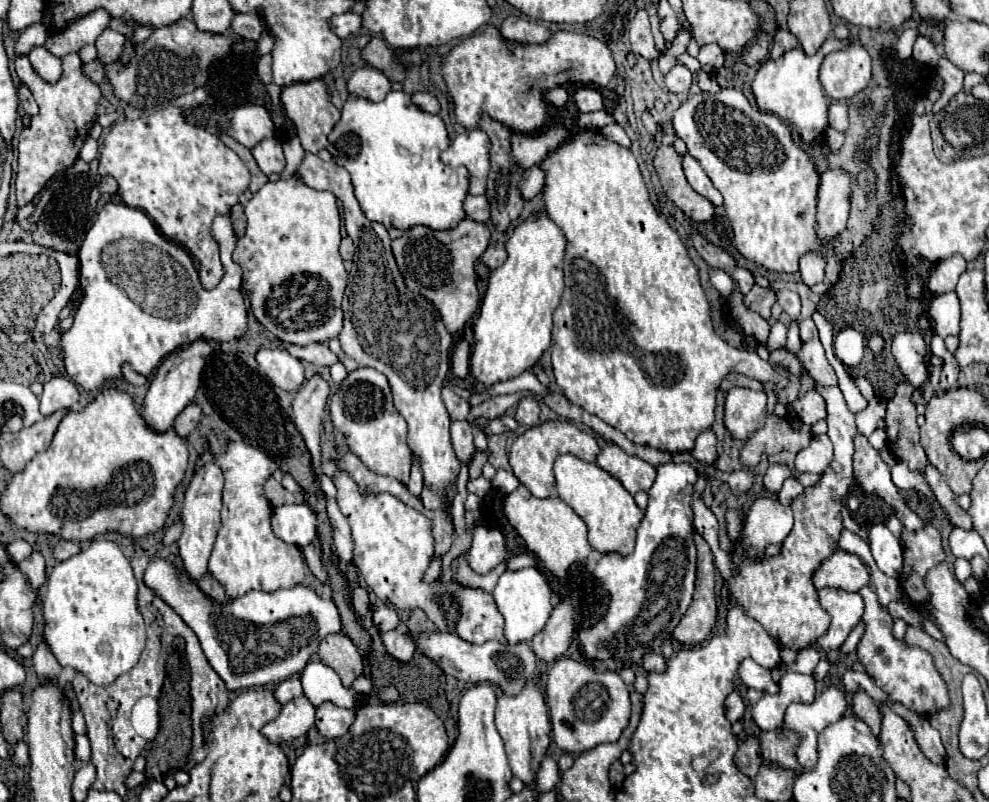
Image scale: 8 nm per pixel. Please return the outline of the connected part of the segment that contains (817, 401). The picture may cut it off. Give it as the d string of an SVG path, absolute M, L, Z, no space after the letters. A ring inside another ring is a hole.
M808 390L802 396L798 396L792 402L796 414L802 418L802 422L806 424L816 424L818 420L826 418L826 404L824 398L816 392L816 390Z

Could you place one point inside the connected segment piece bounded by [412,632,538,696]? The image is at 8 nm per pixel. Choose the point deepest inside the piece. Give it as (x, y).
(509, 666)

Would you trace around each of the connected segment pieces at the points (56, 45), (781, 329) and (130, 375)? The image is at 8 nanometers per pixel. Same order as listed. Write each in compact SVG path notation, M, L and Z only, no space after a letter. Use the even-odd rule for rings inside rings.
M94 10L88 16L80 18L78 22L68 24L62 32L48 34L44 48L62 58L70 52L78 52L84 44L92 44L100 32L110 24L110 14L106 10Z
M776 322L772 328L770 328L770 336L768 336L768 348L774 350L774 348L782 348L786 344L786 326L782 322Z
M127 362L122 365L122 373L124 378L133 385L142 386L148 381L147 377L133 372Z

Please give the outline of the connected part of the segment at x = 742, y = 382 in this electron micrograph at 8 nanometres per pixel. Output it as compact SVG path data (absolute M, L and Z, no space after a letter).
M728 374L724 380L722 380L722 390L730 390L732 386L746 386L746 388L752 388L752 390L764 390L764 384L758 382L758 380L752 380L748 376L742 376L742 374Z

